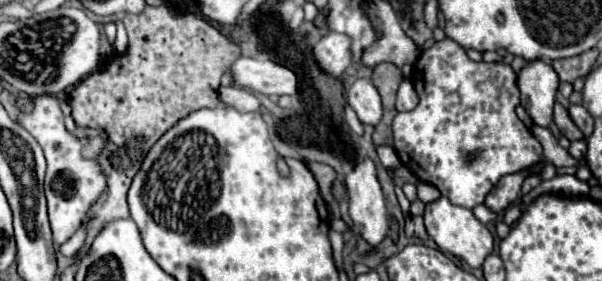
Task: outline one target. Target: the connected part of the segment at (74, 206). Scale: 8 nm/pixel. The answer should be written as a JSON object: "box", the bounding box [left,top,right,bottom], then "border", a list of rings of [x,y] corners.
{"box":[20,95,106,245],"border":[[[48,95],[36,97],[34,109],[30,113],[20,115],[20,125],[26,127],[26,131],[30,131],[30,135],[38,141],[38,145],[42,147],[46,155],[46,163],[48,163],[46,199],[48,199],[48,215],[50,215],[50,225],[52,225],[52,239],[56,245],[62,245],[78,231],[88,207],[106,189],[104,175],[92,159],[82,159],[80,149],[86,143],[86,139],[80,141],[66,131],[64,115],[58,107],[56,97],[48,97]]]}

